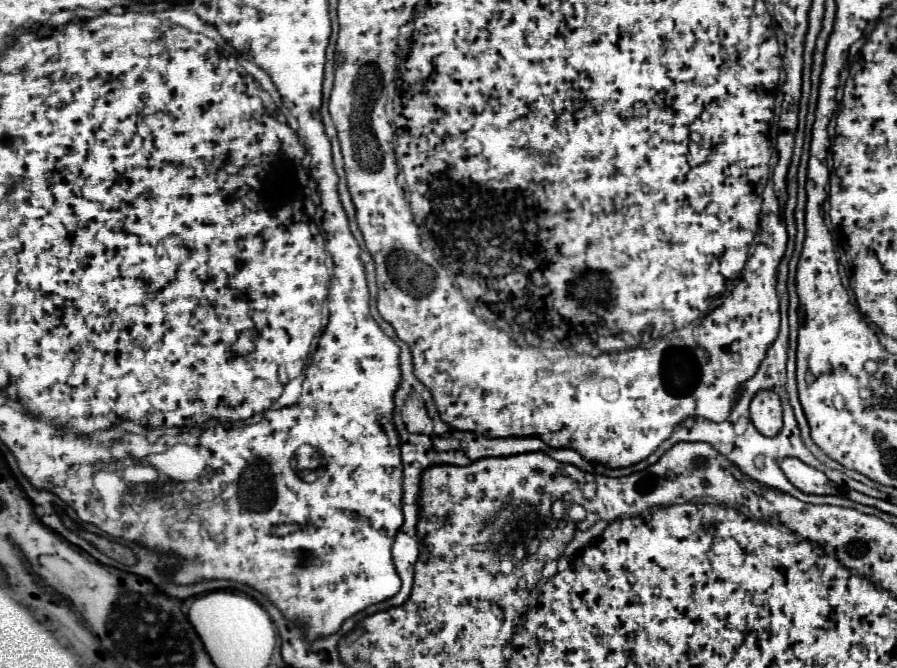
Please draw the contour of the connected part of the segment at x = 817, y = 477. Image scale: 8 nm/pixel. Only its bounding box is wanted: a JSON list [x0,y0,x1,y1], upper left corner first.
[780,458,836,494]

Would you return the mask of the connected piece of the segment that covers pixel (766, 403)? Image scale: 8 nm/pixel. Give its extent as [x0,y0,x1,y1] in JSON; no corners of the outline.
[750,390,782,436]

